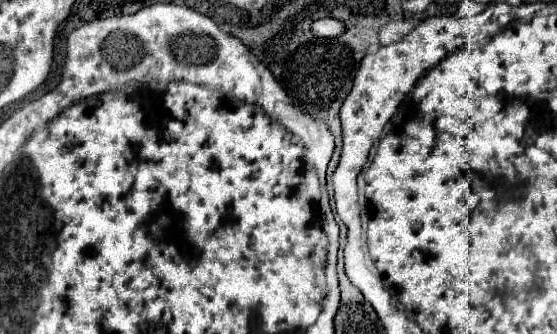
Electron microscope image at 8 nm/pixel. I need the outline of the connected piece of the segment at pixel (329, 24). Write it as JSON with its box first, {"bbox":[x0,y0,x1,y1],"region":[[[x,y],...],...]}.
{"bbox":[312,18,346,38],"region":[[[322,18],[322,20],[316,20],[316,22],[312,24],[312,32],[314,32],[314,36],[318,36],[318,38],[336,38],[336,36],[340,36],[344,30],[346,30],[344,24],[342,24],[340,20],[336,20],[336,18]]]}

